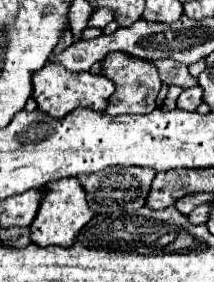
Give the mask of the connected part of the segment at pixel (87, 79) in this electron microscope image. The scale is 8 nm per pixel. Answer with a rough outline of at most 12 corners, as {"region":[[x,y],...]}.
{"region":[[54,62],[34,72],[38,110],[62,118],[102,112],[114,82]]}

